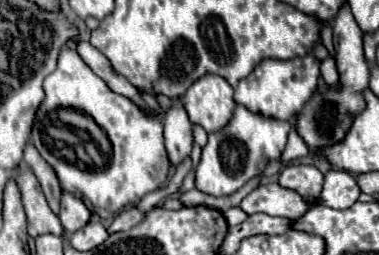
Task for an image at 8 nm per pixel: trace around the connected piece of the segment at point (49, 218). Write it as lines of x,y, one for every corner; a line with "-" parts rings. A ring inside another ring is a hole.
22,165
16,169
16,183
20,187
22,193
22,203
28,215
28,235
30,237
38,237
38,235
58,235
64,237
64,229
60,223
60,217
50,209
38,179
34,177
34,173

